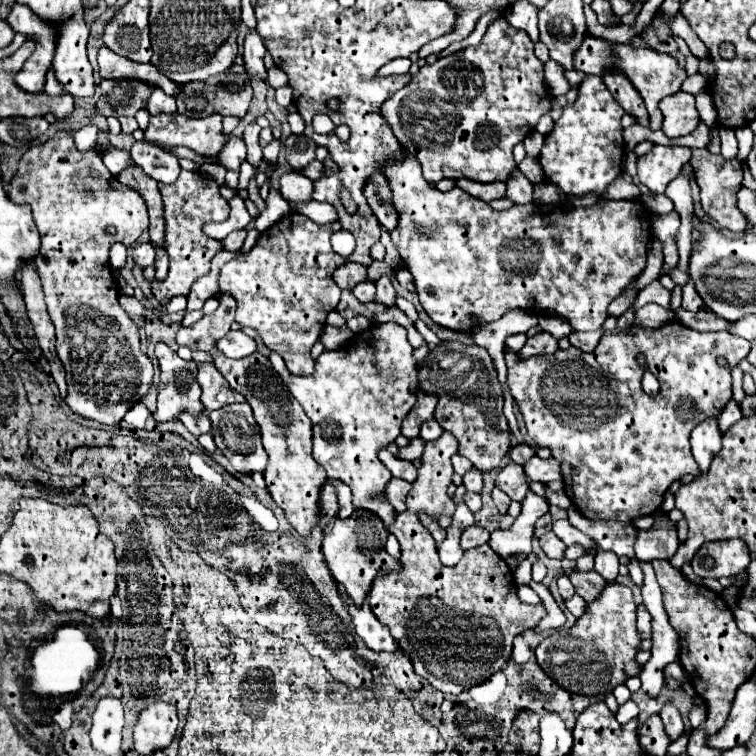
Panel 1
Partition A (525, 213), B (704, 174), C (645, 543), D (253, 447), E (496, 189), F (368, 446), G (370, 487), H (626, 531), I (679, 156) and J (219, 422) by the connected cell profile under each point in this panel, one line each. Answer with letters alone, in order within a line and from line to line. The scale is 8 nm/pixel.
A
B
C
D J
E
F G
H
I

